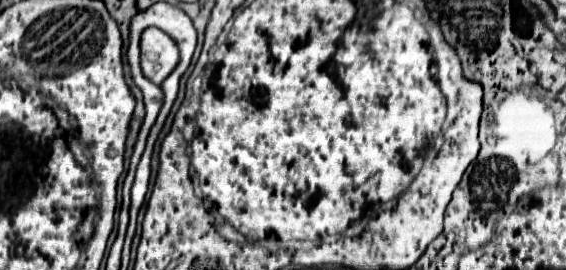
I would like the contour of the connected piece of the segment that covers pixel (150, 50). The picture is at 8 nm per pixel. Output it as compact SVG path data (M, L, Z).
M149 27L141 37L141 69L147 79L161 85L179 63L177 43L157 27Z

